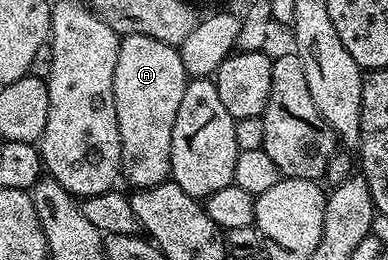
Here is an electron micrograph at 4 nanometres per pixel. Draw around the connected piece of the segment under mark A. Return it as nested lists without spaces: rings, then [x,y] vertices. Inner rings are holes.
[[[141,34],[120,39],[113,98],[121,130],[121,172],[132,189],[152,188],[170,177],[173,122],[177,122],[177,109],[181,107],[188,79],[178,48]]]

